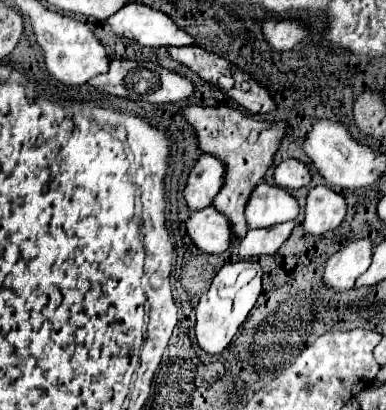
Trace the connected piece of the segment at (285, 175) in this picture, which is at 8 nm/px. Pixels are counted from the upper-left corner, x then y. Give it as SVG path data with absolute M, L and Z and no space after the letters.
M294 158L282 160L274 170L274 182L276 182L276 186L288 188L288 190L302 188L302 186L306 186L310 182L308 166L294 160Z

